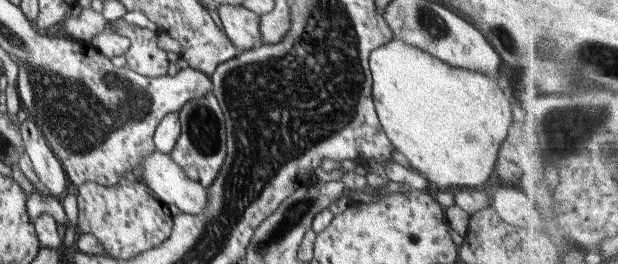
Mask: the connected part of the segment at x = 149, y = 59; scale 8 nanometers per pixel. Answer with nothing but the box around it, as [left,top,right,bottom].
[113,19,167,76]

